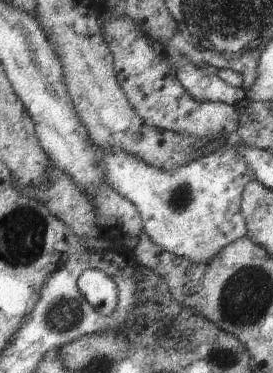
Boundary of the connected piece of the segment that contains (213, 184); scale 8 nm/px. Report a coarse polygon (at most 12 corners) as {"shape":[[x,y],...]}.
{"shape":[[236,145],[171,172],[100,149],[160,248],[209,263],[247,236]]}

